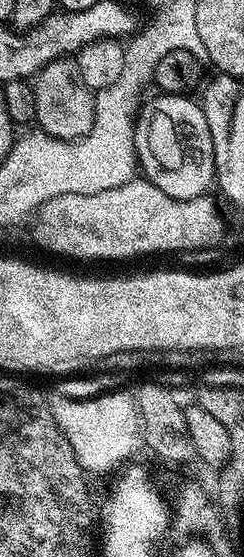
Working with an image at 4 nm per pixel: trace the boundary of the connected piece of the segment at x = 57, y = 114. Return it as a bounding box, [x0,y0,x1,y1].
[32,57,95,139]

